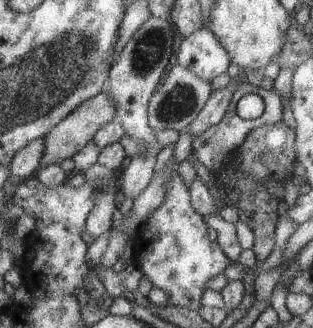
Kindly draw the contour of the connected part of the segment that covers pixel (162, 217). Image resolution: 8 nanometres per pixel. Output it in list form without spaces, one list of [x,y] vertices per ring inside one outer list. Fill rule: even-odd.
[[[173,173],[166,182],[166,195],[162,205],[149,215],[139,238],[137,238],[139,242],[141,242],[141,237],[143,238],[143,244],[141,244],[143,248],[139,246],[137,254],[133,256],[135,263],[142,272],[142,276],[145,276],[153,287],[168,294],[167,305],[198,311],[202,307],[201,297],[207,289],[209,280],[214,276],[219,276],[229,265],[230,262],[219,243],[209,240],[207,228],[203,216],[192,205],[190,192],[185,181],[179,176],[179,173]]]

